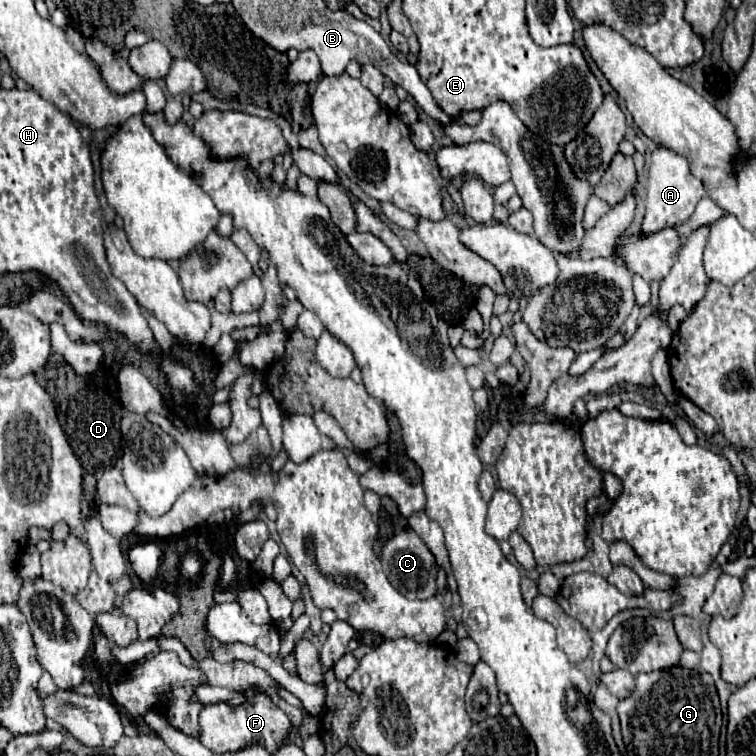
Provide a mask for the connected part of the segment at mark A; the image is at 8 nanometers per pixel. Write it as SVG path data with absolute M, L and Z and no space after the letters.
M658 148L652 154L652 162L650 162L650 176L648 176L648 198L646 198L646 214L642 220L642 232L644 234L654 234L662 228L668 226L678 226L682 222L686 222L698 200L706 194L702 182L698 178L692 176L688 160L678 156L676 152L668 150L668 148Z

